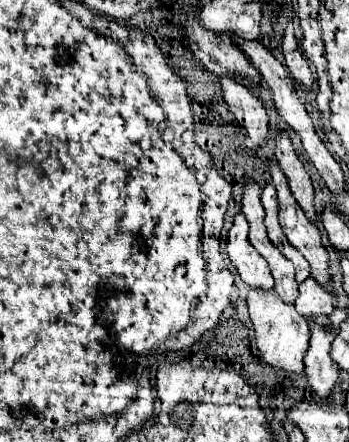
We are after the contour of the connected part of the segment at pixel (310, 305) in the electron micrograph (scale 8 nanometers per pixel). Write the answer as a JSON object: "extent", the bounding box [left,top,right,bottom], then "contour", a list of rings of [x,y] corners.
{"extent":[295,279,333,327],"contour":[[[305,279],[299,285],[299,299],[295,301],[295,307],[299,311],[301,317],[315,321],[319,325],[331,327],[331,319],[329,315],[333,313],[333,297],[329,297],[329,293],[325,293],[325,289],[315,281],[315,279]]]}

